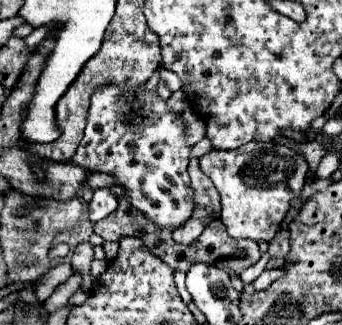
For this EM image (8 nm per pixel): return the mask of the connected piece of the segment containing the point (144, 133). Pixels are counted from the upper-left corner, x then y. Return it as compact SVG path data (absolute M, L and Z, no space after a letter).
M103 84L95 88L89 100L89 116L85 136L71 158L75 166L87 172L105 172L113 176L119 190L111 194L127 198L137 212L145 214L149 222L165 228L181 228L195 212L195 190L191 188L187 166L191 158L191 146L185 142L187 128L181 114L171 112L167 102L157 92L149 92L143 86L131 86L123 90L115 84Z

